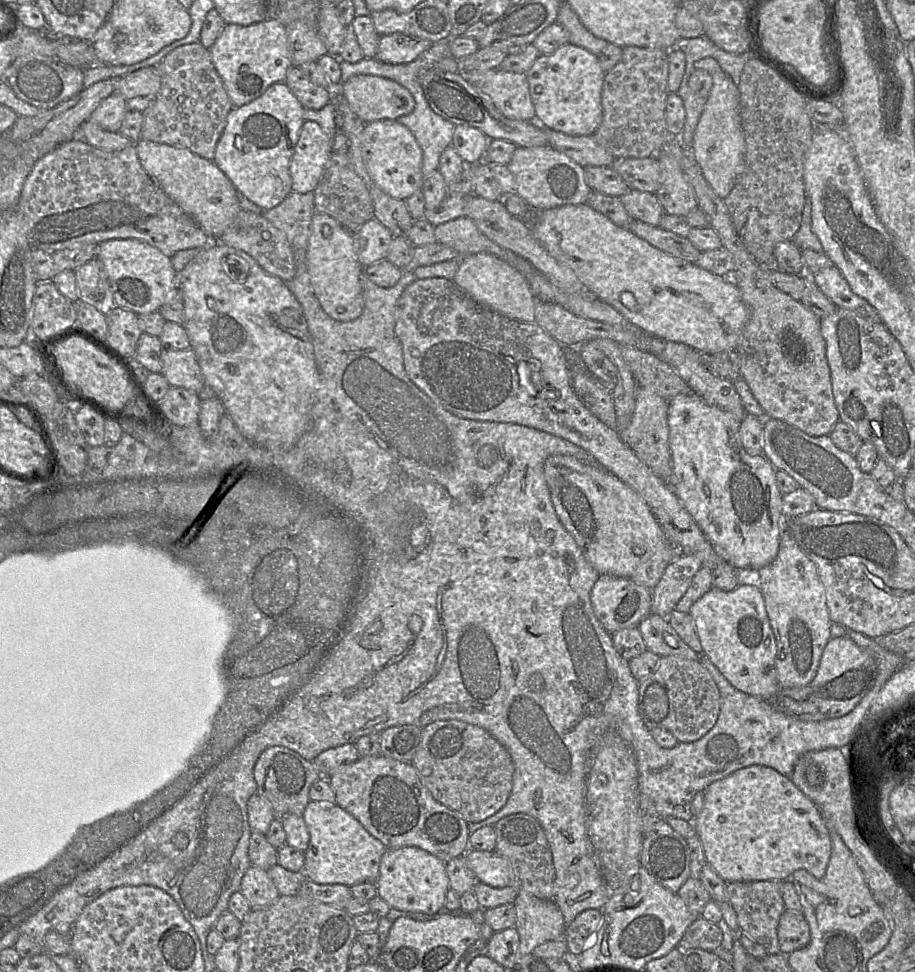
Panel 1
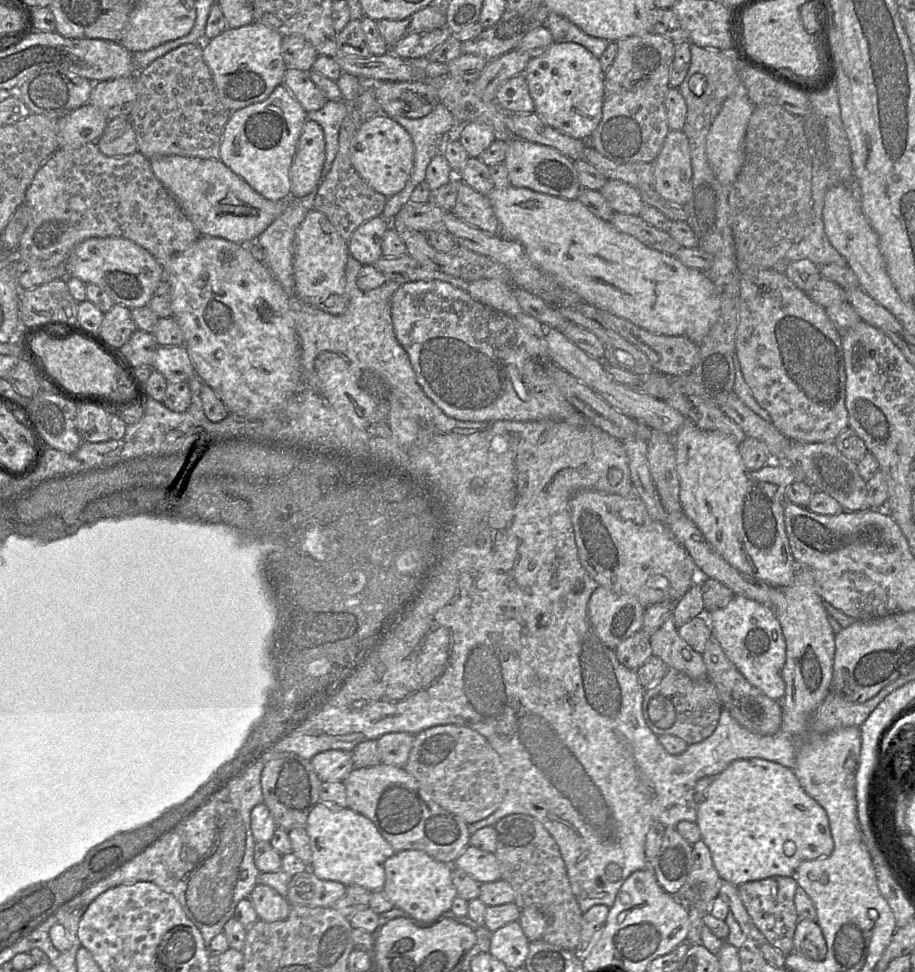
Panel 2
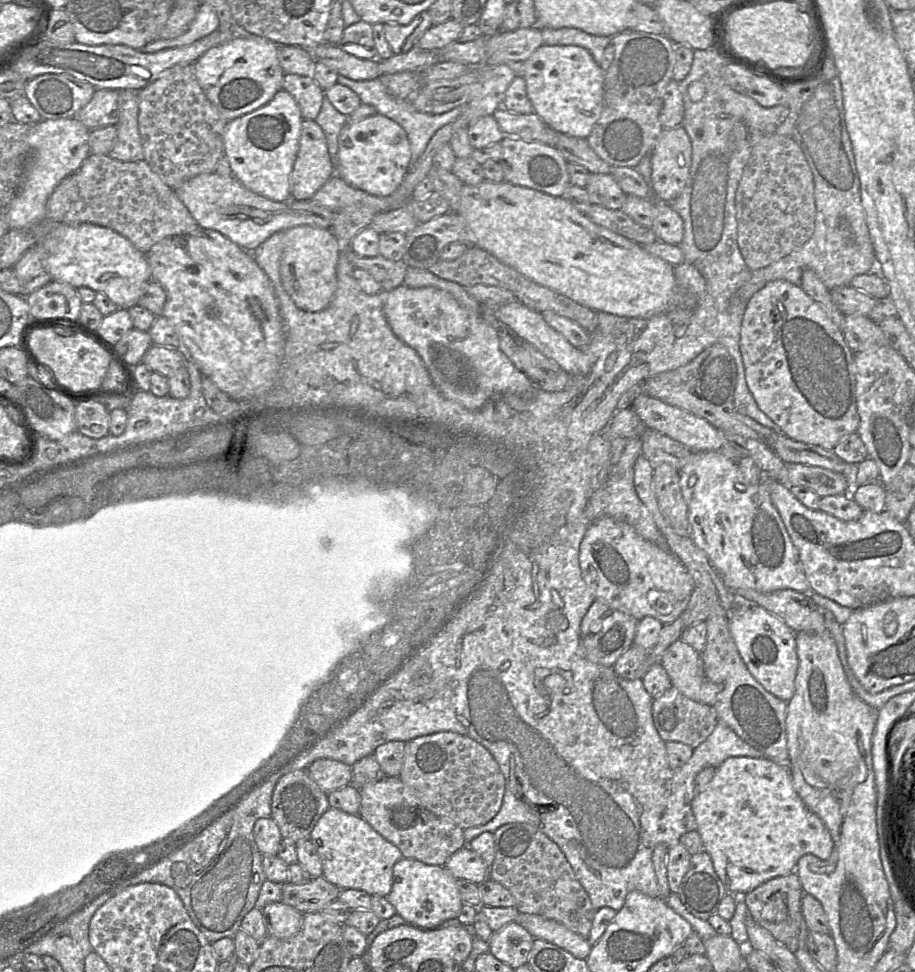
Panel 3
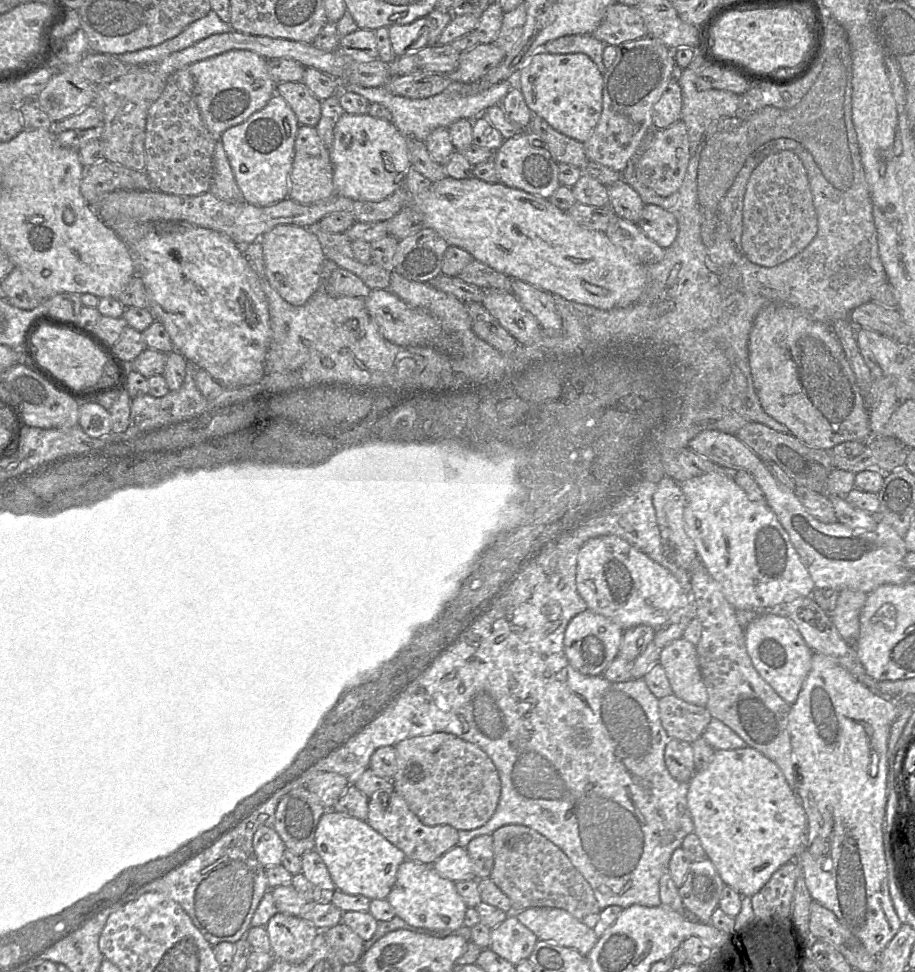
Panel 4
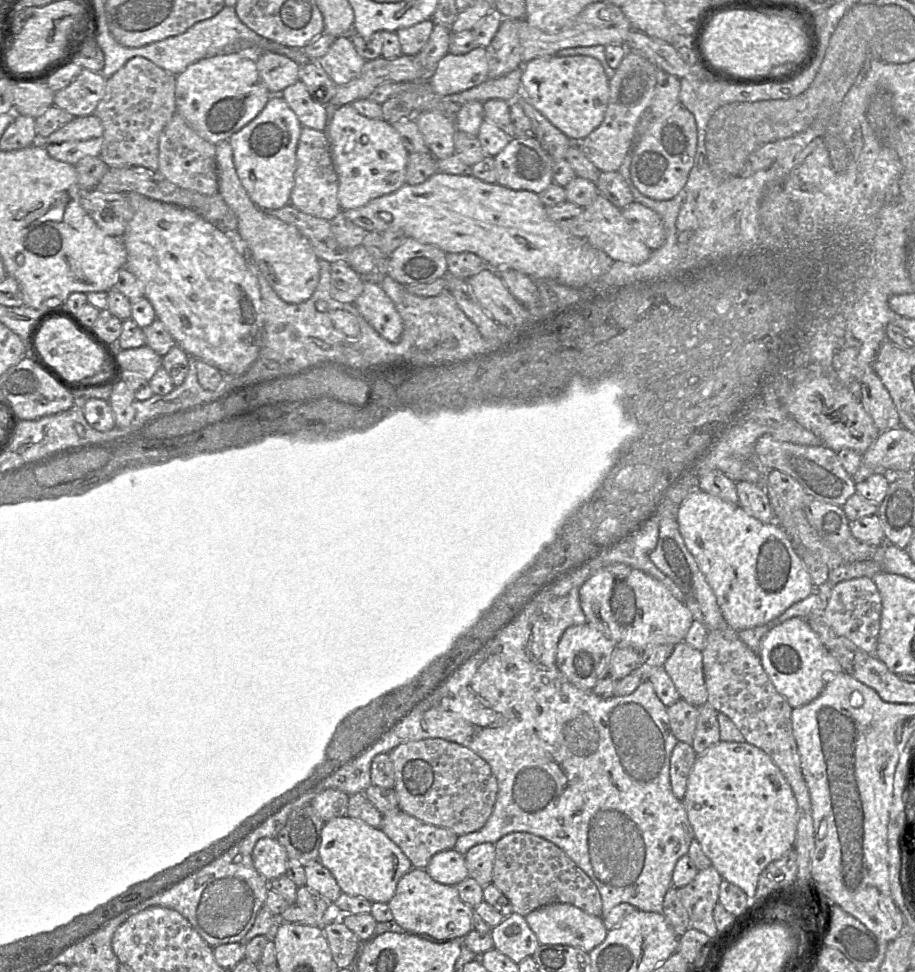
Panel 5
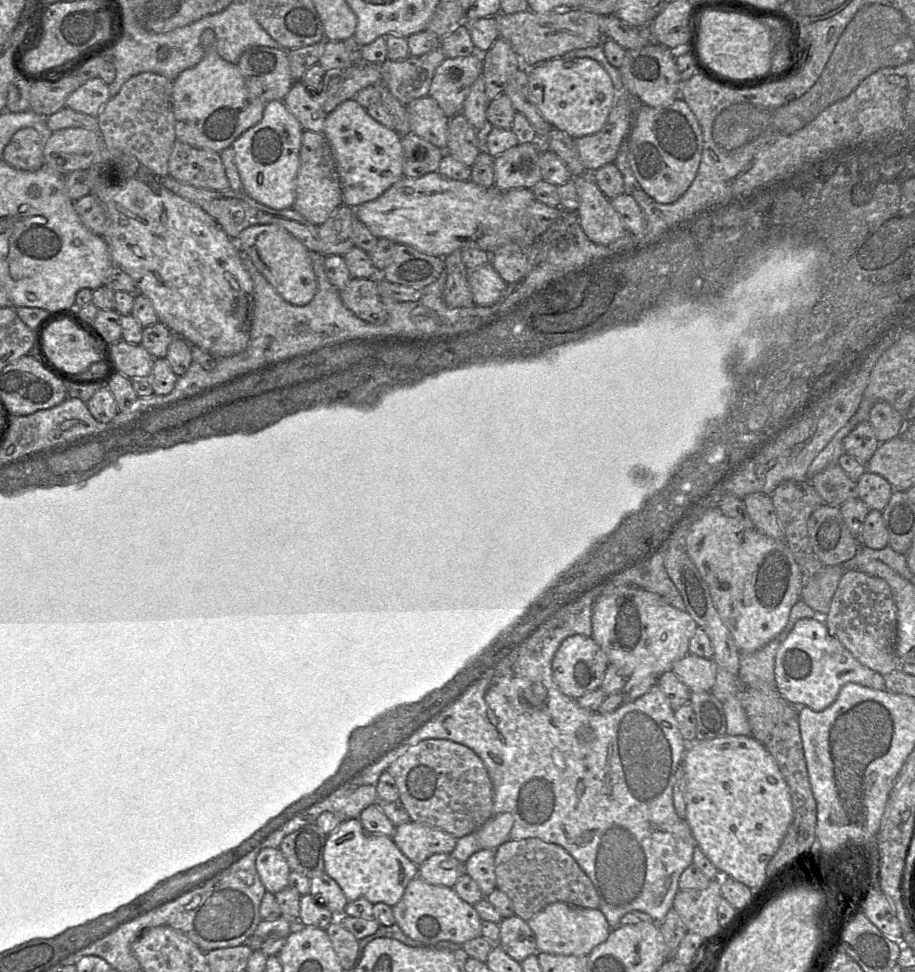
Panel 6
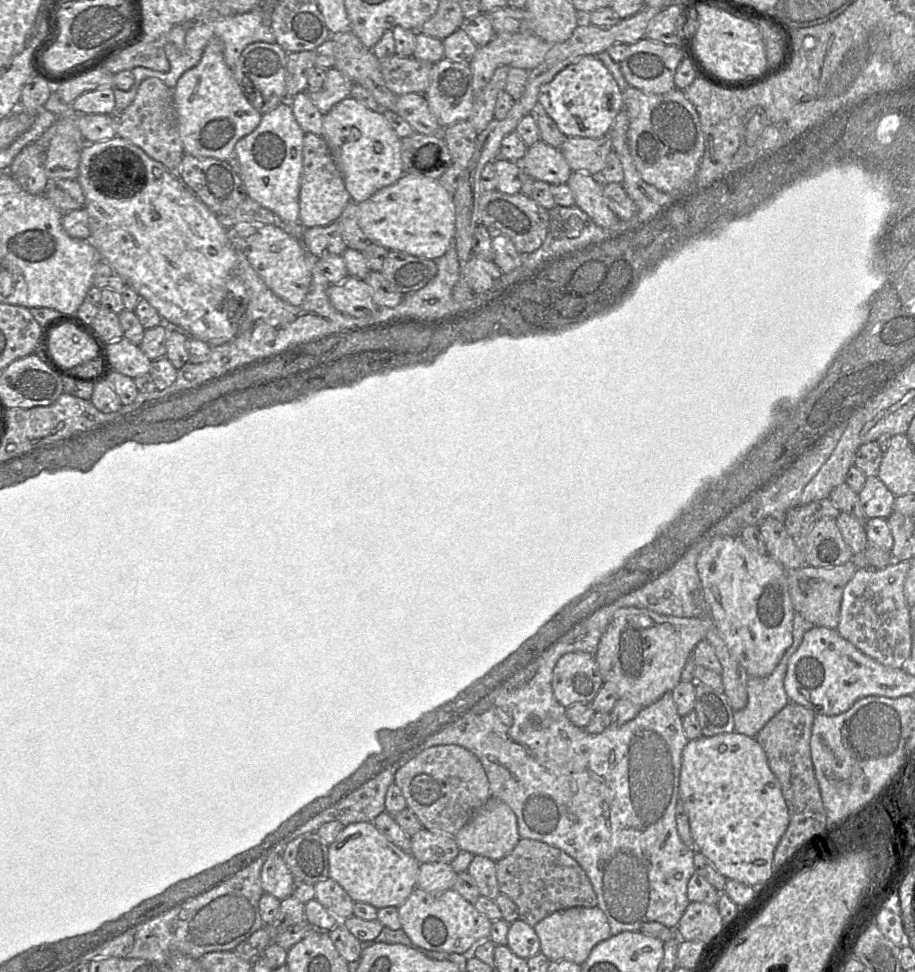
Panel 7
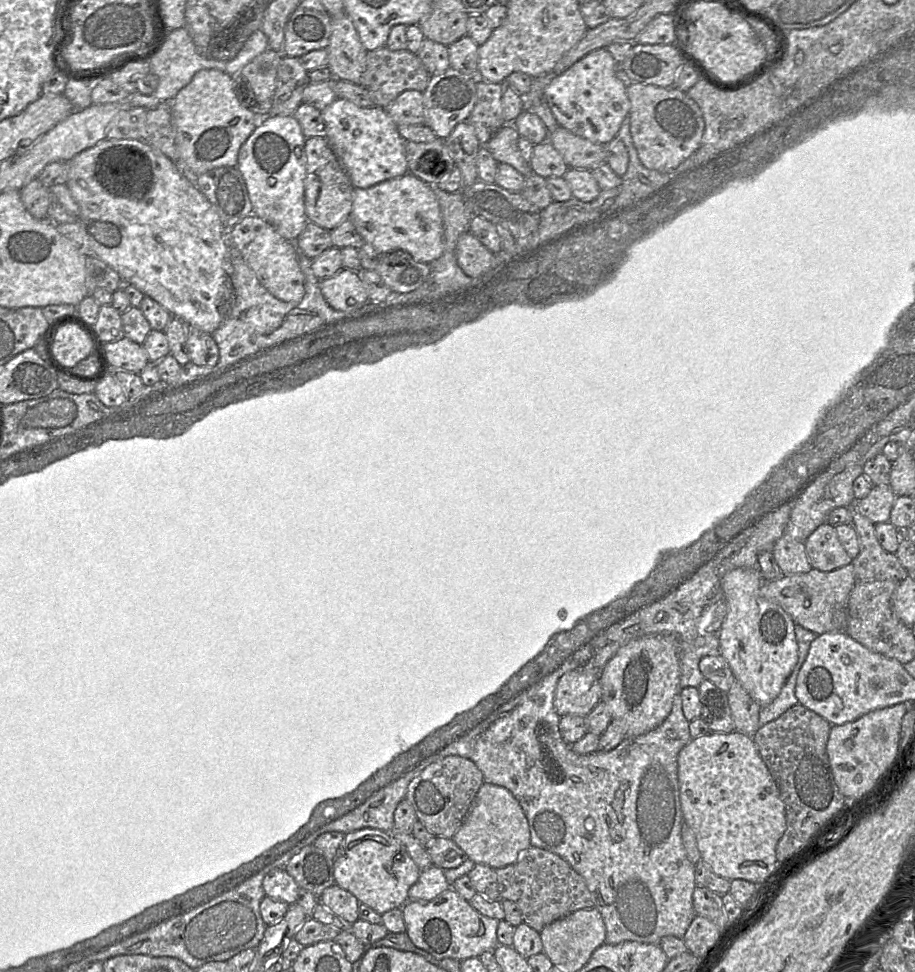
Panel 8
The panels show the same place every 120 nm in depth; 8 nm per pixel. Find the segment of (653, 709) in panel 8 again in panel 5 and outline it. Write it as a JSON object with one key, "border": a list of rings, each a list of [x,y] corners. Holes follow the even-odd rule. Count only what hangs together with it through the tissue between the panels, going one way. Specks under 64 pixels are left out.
{"border":[[[622,563],[597,570],[580,588],[580,602],[587,623],[613,642],[616,648],[633,648],[641,653],[648,645],[683,642],[694,621],[690,610],[677,600],[668,589],[652,576]]]}

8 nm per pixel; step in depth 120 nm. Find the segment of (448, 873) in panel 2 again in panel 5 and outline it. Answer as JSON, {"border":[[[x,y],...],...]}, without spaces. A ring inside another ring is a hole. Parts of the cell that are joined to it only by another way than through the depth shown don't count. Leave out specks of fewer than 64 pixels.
{"border":[[[413,867],[404,874],[388,905],[393,920],[406,930],[426,933],[437,939],[465,937],[472,930],[474,909],[460,899],[456,886],[436,882],[425,869]]]}

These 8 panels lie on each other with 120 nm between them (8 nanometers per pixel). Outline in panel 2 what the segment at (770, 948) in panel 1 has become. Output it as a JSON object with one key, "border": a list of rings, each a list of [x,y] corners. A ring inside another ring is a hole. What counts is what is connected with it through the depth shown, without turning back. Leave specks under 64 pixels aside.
{"border":[[[772,876],[738,886],[740,898],[754,924],[783,955],[788,955],[793,950],[793,937],[799,921],[794,903],[797,887],[798,883],[792,876]]]}

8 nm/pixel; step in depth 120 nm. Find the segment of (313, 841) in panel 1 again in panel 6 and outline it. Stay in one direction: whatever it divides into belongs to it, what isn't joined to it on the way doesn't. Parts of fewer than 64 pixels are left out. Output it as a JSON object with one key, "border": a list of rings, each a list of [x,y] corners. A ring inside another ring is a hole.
{"border":[[[346,819],[327,835],[323,859],[324,871],[340,886],[348,902],[365,898],[372,904],[385,903],[393,907],[402,898],[408,883],[418,876],[418,865],[399,850],[392,838],[368,831],[359,819]]]}

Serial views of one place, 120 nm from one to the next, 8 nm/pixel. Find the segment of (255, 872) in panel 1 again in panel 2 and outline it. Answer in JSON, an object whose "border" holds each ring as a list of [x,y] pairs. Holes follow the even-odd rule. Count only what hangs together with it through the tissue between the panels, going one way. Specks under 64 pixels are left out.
{"border":[[[256,884],[249,897],[259,919],[276,922],[288,917],[291,905],[275,889],[263,884]]]}

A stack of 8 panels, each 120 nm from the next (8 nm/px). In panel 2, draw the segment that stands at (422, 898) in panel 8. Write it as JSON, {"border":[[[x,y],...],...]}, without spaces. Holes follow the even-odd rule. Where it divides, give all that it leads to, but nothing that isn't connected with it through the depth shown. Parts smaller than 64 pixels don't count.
{"border":[[[468,845],[450,865],[462,869],[478,883],[500,879],[499,863],[495,853],[486,852],[471,845]]]}

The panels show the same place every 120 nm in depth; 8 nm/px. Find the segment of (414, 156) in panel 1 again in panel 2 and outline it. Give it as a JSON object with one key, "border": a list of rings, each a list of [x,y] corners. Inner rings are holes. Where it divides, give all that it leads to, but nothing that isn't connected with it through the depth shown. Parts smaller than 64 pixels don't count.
{"border":[[[376,114],[358,126],[350,158],[360,177],[375,191],[389,198],[406,185],[414,166],[414,144],[410,134],[392,117]]]}

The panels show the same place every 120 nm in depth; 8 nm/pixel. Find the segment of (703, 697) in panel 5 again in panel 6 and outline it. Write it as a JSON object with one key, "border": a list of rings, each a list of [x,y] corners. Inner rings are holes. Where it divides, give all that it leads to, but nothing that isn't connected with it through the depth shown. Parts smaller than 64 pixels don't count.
{"border":[[[689,653],[675,662],[671,671],[691,692],[711,692],[717,668],[713,659],[708,660]]]}

